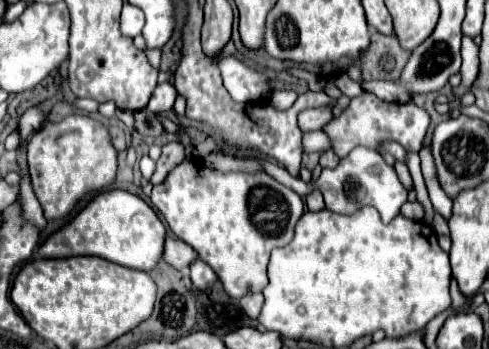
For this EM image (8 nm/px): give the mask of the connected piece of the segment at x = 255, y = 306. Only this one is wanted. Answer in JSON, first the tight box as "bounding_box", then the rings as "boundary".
{"bounding_box":[241,294,263,318],"boundary":[[[245,294],[241,298],[241,308],[249,318],[257,318],[257,314],[261,312],[263,306],[263,296],[261,294]]]}

